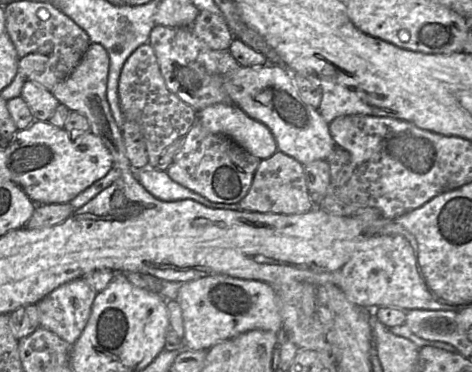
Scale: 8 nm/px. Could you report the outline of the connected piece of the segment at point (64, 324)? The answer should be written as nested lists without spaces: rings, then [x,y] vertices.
[[[84,278],[60,285],[36,303],[40,326],[72,346],[87,324],[96,294]]]

